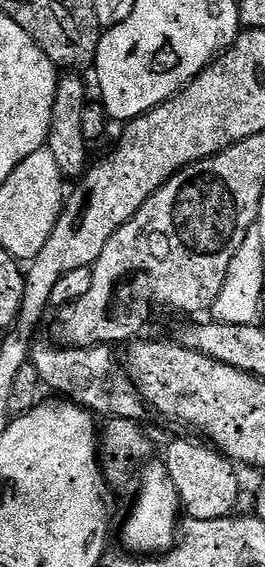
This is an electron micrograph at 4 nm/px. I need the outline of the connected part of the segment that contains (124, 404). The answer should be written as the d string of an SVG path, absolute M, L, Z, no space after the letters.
M33 344L30 364L38 371L45 390L54 392L74 405L80 405L100 419L130 419L139 422L146 413L144 400L128 377L128 370L116 349L107 345L95 345L85 349L70 349L59 344Z

